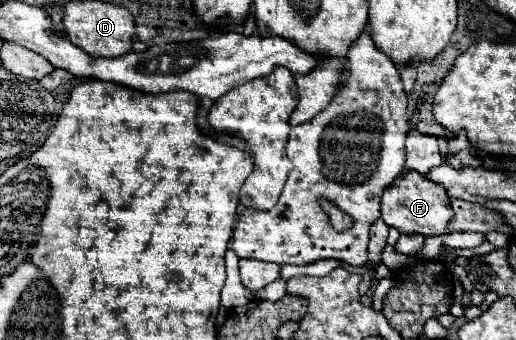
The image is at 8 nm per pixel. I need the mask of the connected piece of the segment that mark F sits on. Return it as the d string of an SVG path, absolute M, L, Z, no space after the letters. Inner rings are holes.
M407 171L399 175L383 191L381 199L381 219L389 227L397 227L401 233L421 233L421 235L441 235L447 233L447 221L453 217L451 201L439 183L433 183L417 171Z

